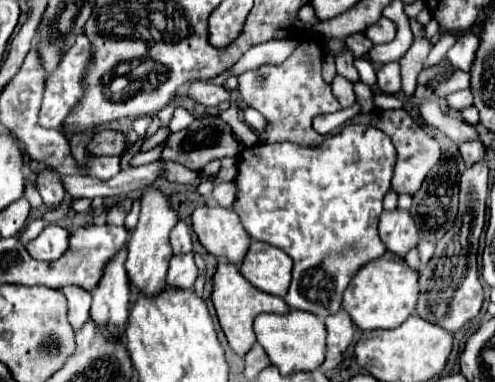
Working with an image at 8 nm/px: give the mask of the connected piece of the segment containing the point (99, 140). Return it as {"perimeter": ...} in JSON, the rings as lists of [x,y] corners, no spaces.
{"perimeter":[[[101,129],[93,137],[89,151],[95,155],[119,155],[127,147],[127,135],[123,131],[111,131],[111,129]]]}

